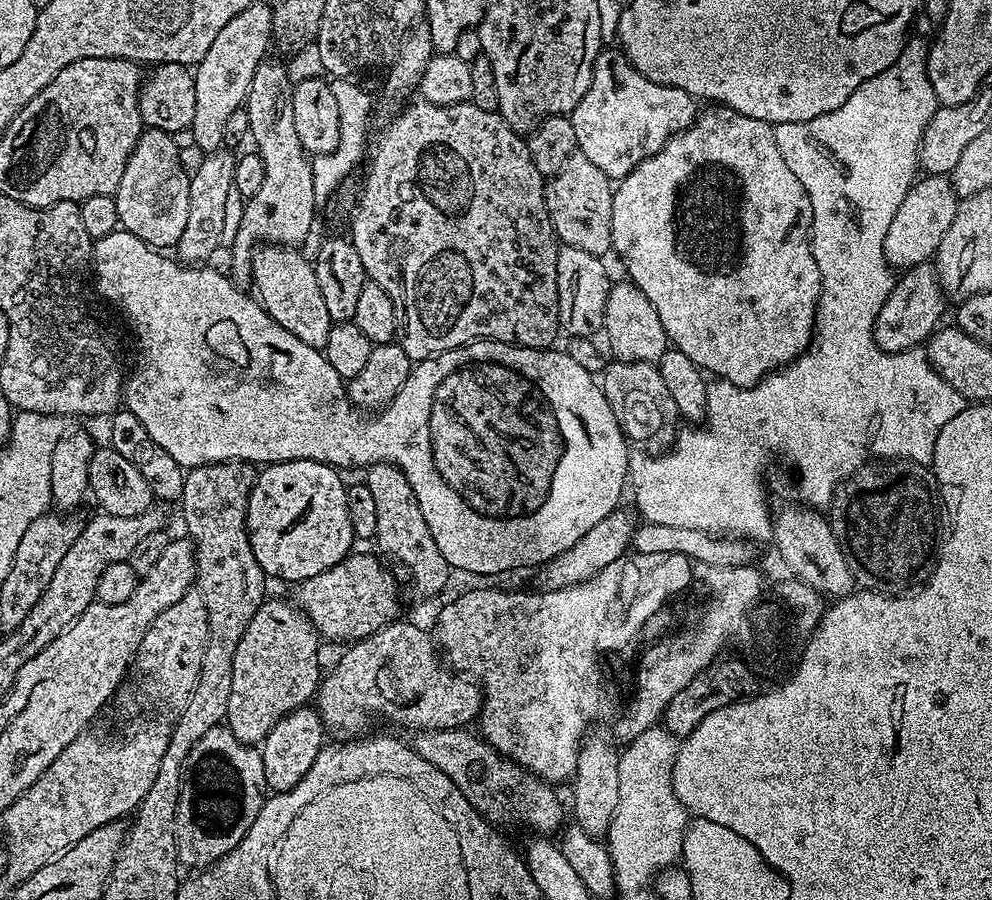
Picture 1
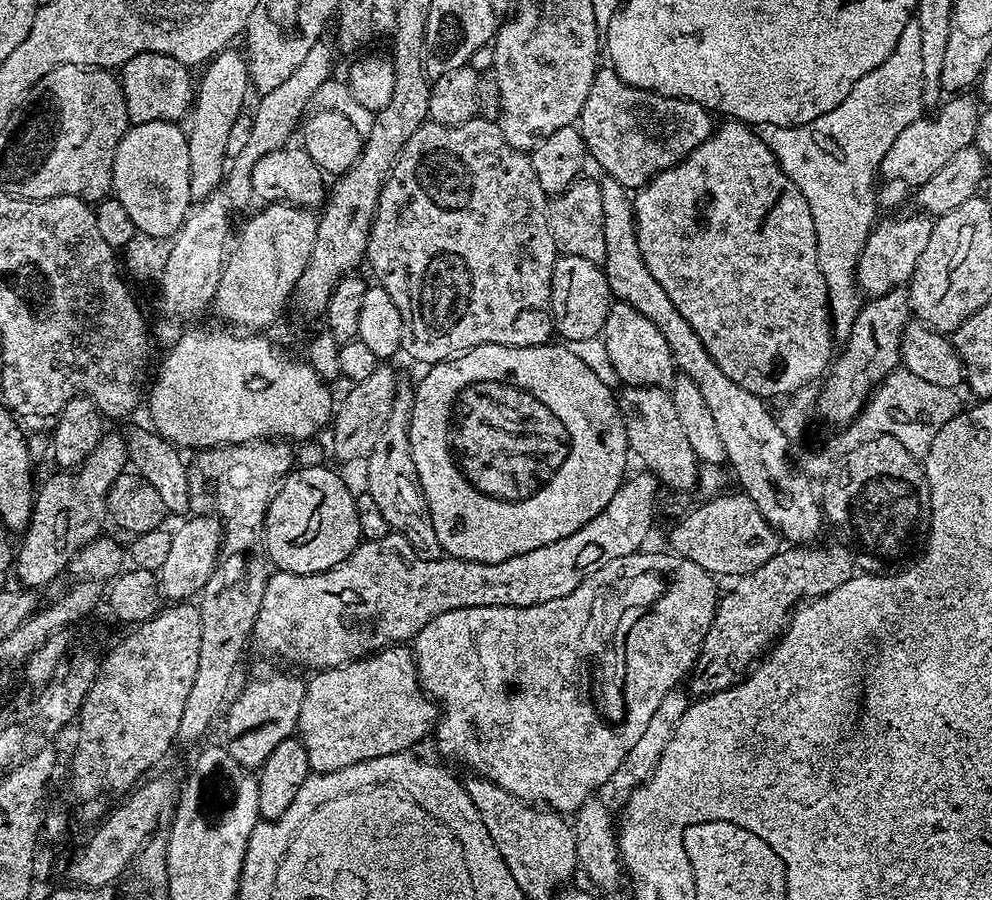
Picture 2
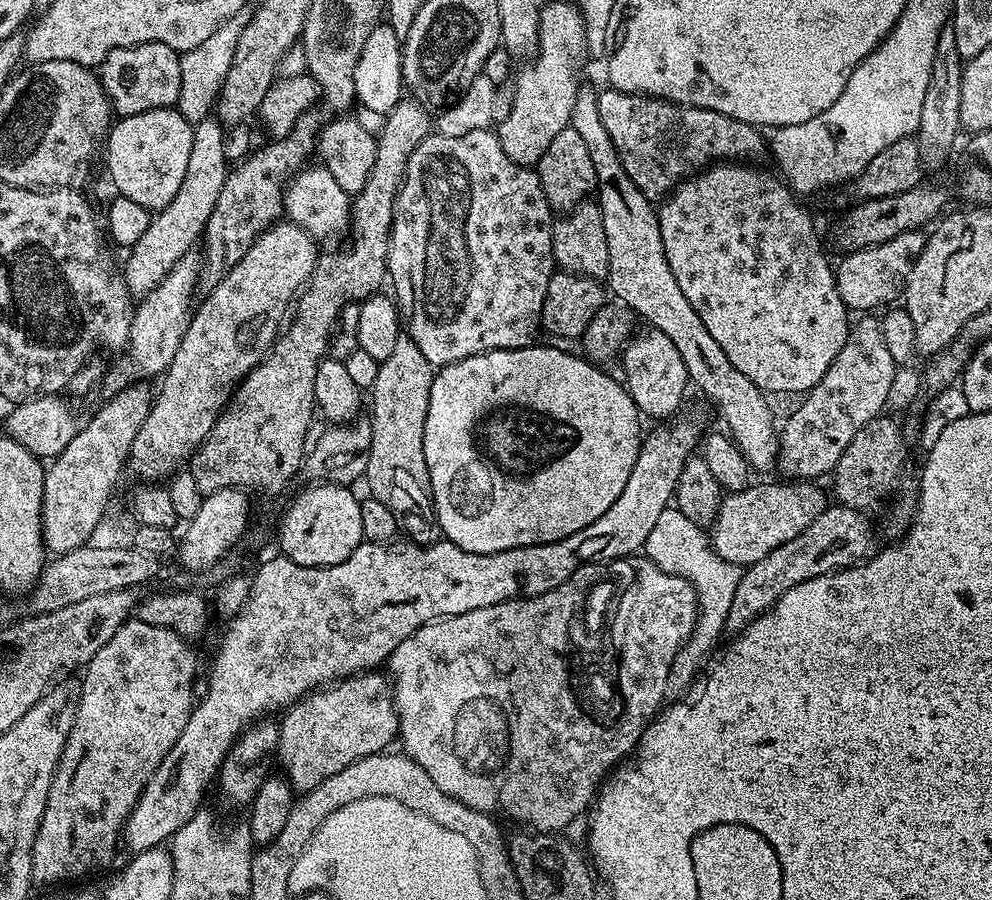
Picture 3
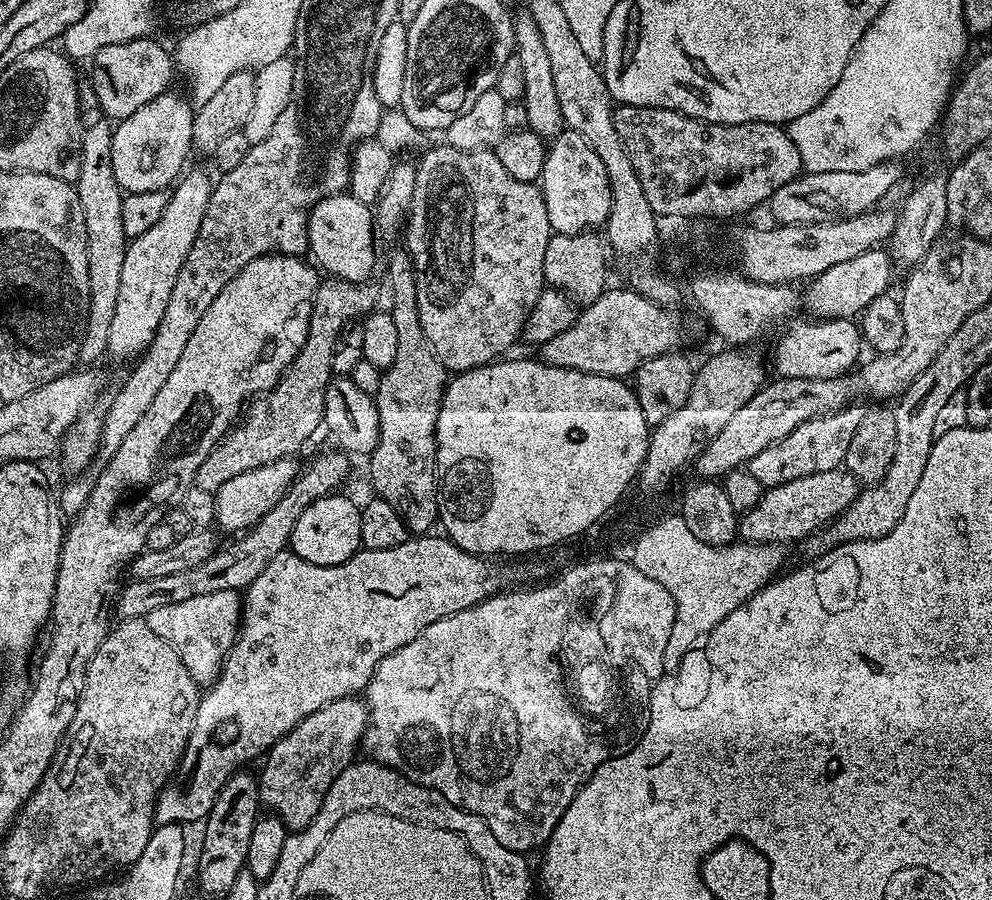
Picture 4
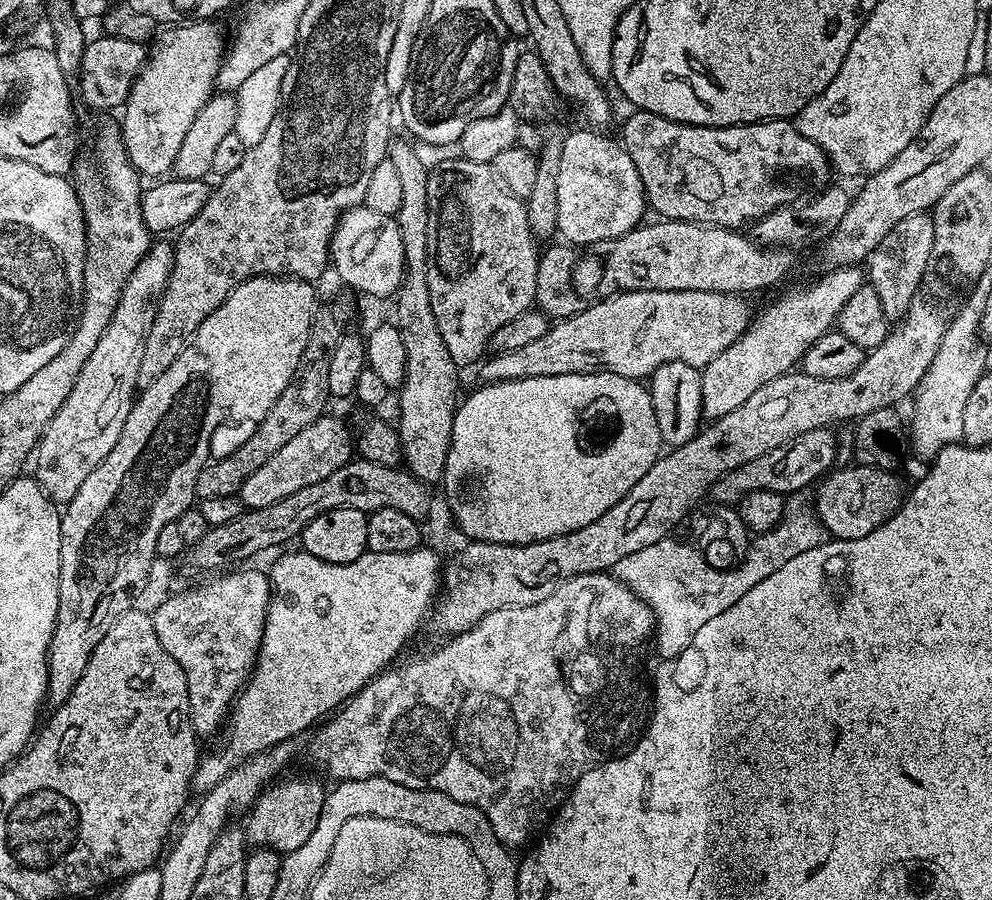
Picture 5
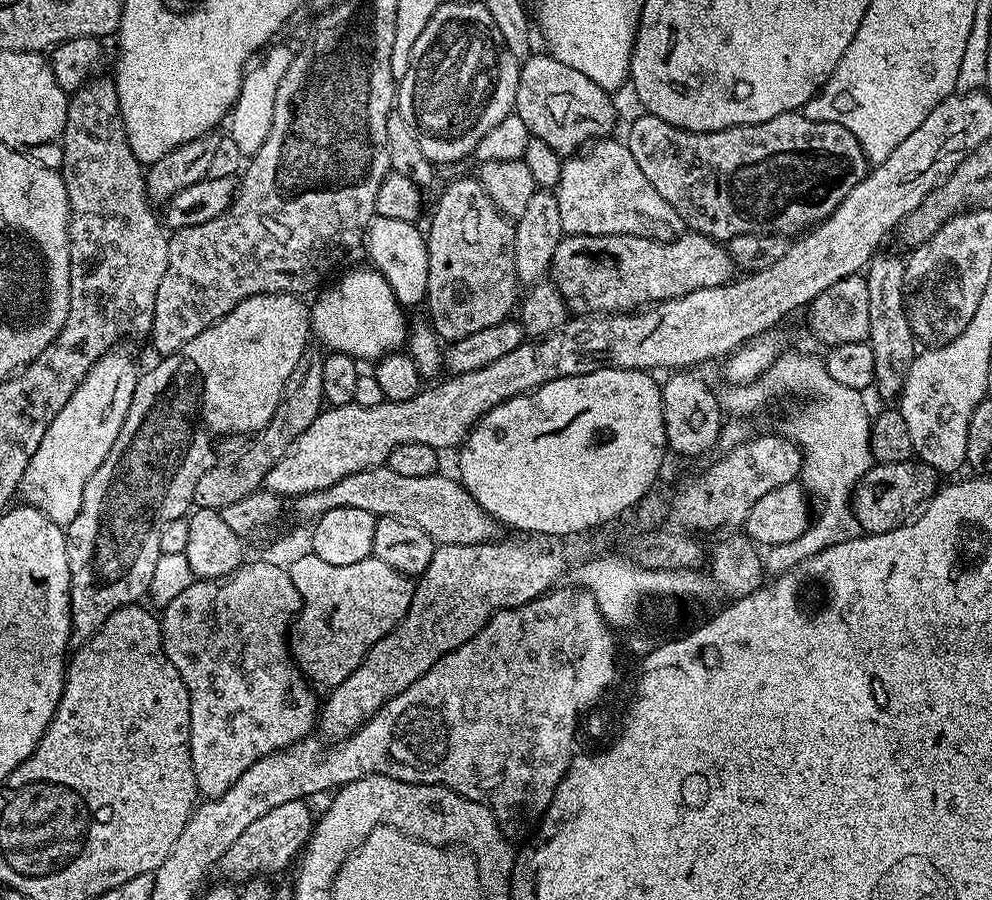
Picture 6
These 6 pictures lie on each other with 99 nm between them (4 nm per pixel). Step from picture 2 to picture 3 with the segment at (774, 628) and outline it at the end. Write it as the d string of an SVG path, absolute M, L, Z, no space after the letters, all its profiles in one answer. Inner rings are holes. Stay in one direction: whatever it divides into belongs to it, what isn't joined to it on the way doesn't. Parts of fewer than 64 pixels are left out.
M839 502L833 505L833 508L832 505L825 507L823 512L816 515L814 522L810 522L810 526L806 526L806 530L798 534L798 538L790 538L790 542L778 546L778 550L770 550L770 554L766 554L762 562L754 562L743 569L733 601L730 602L729 616L724 623L725 633L743 632L745 626L764 615L769 608L773 608L778 598L786 594L786 590L810 578L826 576L841 572L843 568L863 564L877 551L878 536L874 531L873 521L863 512L845 508Z

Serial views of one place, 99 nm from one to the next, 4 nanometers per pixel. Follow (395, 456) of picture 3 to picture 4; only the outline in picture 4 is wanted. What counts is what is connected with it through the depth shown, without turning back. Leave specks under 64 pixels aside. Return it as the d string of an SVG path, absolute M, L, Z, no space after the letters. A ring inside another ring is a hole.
M399 246L392 252L392 257L388 260L388 284L392 287L392 305L390 311L394 318L394 326L398 330L398 355L394 357L394 362L390 362L388 368L383 369L380 385L374 397L378 406L378 426L380 427L380 441L378 446L374 446L372 455L367 457L368 472L372 475L372 488L379 499L396 505L398 514L406 522L409 533L412 534L428 534L433 531L432 527L437 527L440 518L440 487L436 481L436 427L438 426L438 410L442 406L442 398L444 390L448 386L450 379L449 373L442 366L442 362L434 354L434 350L430 346L430 342L426 338L426 333L422 330L422 321L418 318L418 286L416 285L416 272L412 269L412 257L409 256L407 247Z

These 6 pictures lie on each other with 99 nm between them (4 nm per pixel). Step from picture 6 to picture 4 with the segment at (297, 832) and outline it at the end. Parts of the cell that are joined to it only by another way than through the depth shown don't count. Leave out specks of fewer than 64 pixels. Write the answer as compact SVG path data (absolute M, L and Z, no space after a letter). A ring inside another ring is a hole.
M347 696L338 702L330 702L330 706L322 706L322 710L314 710L310 718L302 718L290 734L286 734L263 757L264 769L258 772L260 785L260 803L271 815L277 816L284 827L289 830L299 830L310 826L326 798L326 790L342 774L347 764L357 759L358 749L364 739L364 732L368 729L368 706L363 699Z

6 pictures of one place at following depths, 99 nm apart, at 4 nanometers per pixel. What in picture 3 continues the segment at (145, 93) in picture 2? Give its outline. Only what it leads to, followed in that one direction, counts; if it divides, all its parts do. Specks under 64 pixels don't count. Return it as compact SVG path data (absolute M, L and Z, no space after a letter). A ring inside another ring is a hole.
M146 42L110 50L98 65L98 75L106 90L112 111L117 117L142 114L151 108L171 108L177 103L181 89L181 53L162 42Z

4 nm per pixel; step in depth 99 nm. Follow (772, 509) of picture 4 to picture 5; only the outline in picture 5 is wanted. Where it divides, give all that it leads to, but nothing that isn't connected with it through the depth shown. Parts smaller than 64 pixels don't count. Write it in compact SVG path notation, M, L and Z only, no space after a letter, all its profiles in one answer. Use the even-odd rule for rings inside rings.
M857 463L856 468L840 468L829 471L819 481L816 492L815 515L819 516L820 523L824 525L824 531L829 537L838 540L853 540L854 538L866 538L878 526L886 523L906 499L906 488L900 485L900 480L895 476L895 471L886 468L871 468L865 464Z

